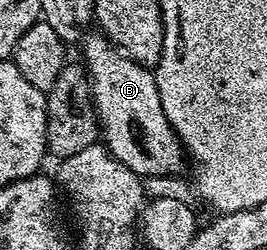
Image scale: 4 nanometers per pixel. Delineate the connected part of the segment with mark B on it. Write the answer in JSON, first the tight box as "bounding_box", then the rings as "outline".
{"bounding_box":[81,35,184,179],"outline":[[[105,35],[97,36],[85,38],[87,41],[82,49],[81,60],[88,74],[88,93],[92,98],[100,137],[106,150],[143,179],[166,177],[169,173],[180,172],[184,146],[168,123],[168,115],[164,115],[153,72],[127,57]]]}

